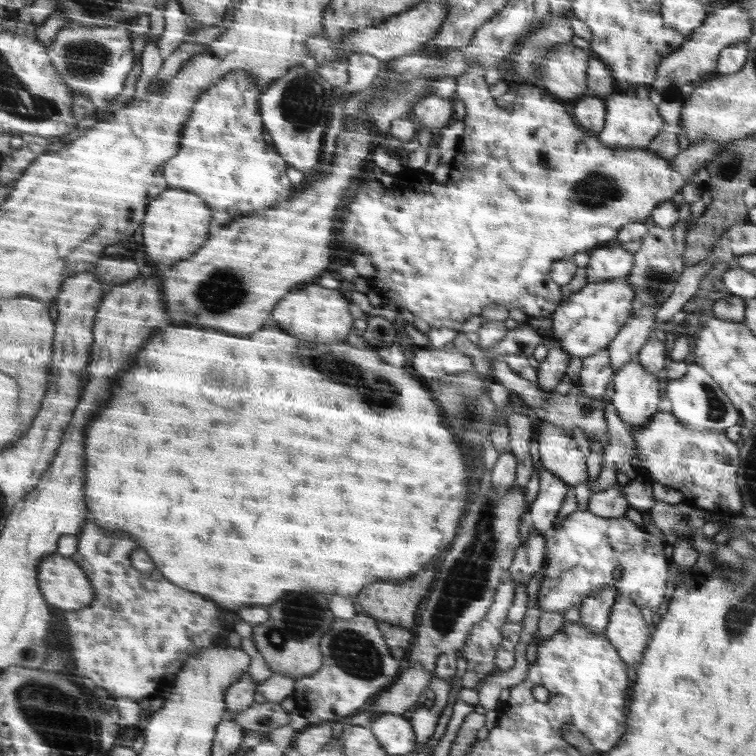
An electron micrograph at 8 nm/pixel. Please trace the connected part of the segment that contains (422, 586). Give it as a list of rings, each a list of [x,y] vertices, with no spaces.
[[[434,562],[422,570],[422,574],[414,574],[414,578],[404,580],[404,582],[376,582],[374,586],[366,586],[366,590],[362,590],[362,594],[358,594],[358,604],[362,606],[364,614],[370,615],[372,618],[380,622],[389,622],[393,625],[403,626],[410,629],[414,626],[414,614],[418,604],[422,602],[424,594],[430,590],[430,584],[434,582]]]

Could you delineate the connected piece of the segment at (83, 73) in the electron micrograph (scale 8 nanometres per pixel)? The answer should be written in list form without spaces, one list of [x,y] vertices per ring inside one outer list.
[[[127,18],[118,26],[67,26],[59,32],[57,40],[48,46],[54,67],[62,73],[66,82],[76,93],[86,93],[100,109],[110,106],[112,100],[122,94],[128,76],[134,70],[134,35],[128,31],[133,19]]]

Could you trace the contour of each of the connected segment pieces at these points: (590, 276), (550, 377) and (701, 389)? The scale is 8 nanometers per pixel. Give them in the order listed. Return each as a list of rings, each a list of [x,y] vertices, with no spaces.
[[[614,242],[589,252],[589,263],[586,267],[586,282],[604,282],[611,278],[622,278],[630,272],[633,254],[621,247],[622,243]]]
[[[555,338],[548,339],[549,353],[547,357],[539,362],[537,368],[537,385],[539,389],[550,395],[556,392],[556,385],[562,380],[569,364],[569,354],[559,346],[559,342]]]
[[[697,362],[688,365],[688,372],[684,377],[666,380],[665,385],[668,410],[686,427],[700,432],[725,433],[726,428],[738,424],[740,415],[738,410],[734,410],[729,396],[721,389],[718,382],[709,374],[709,371]]]

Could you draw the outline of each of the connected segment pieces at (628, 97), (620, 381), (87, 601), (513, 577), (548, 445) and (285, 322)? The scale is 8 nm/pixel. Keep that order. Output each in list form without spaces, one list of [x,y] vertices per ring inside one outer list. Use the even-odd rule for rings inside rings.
[[[616,92],[604,101],[607,108],[605,123],[597,137],[606,148],[644,149],[664,126],[650,100],[638,99],[635,92]]]
[[[637,356],[613,376],[614,389],[610,400],[618,417],[630,429],[640,429],[650,423],[658,410],[658,381],[641,367]]]
[[[60,553],[43,561],[39,581],[50,604],[65,612],[84,610],[97,600],[97,592],[89,574],[80,563]]]
[[[531,531],[528,539],[517,549],[516,557],[509,566],[507,576],[514,586],[527,586],[545,562],[546,536]]]
[[[544,423],[538,436],[542,469],[570,485],[580,488],[588,480],[587,458],[575,440],[561,427]]]
[[[314,284],[306,286],[306,290],[294,290],[294,294],[290,294],[290,298],[286,298],[286,302],[278,306],[278,310],[274,310],[274,318],[271,318],[268,324],[274,324],[308,342],[338,344],[348,338],[352,322],[354,318],[348,312],[348,300],[336,290],[328,290]]]

